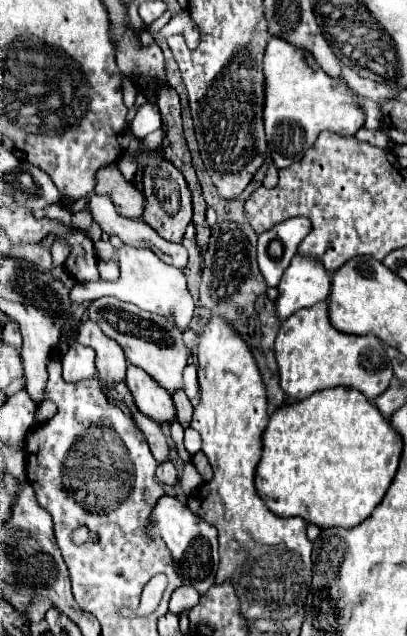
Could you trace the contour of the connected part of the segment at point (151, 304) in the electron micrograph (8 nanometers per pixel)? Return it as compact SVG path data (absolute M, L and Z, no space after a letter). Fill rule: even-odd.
M97 241L94 245L102 246L102 249L97 247L97 255L100 253L100 257L116 257L116 263L120 267L120 279L116 283L104 283L101 279L96 282L76 283L70 291L72 307L90 303L98 297L116 297L116 299L132 303L144 311L150 311L154 315L174 315L182 332L188 329L188 325L192 321L194 301L186 287L186 277L180 269L166 265L146 247L130 247L130 245L113 247L104 241Z

